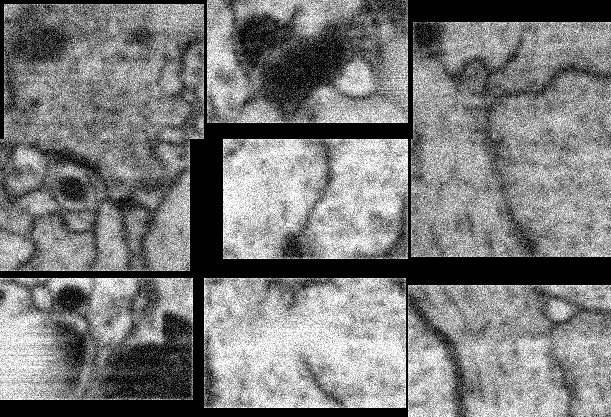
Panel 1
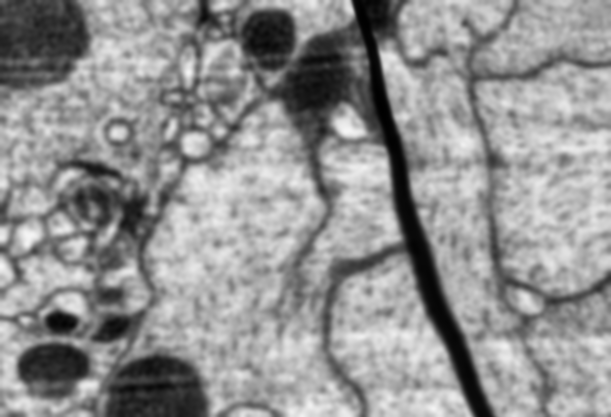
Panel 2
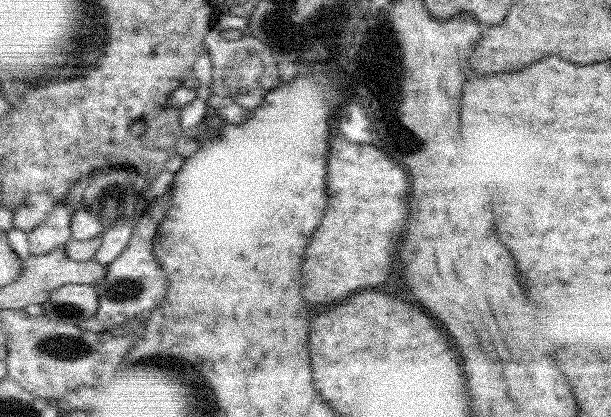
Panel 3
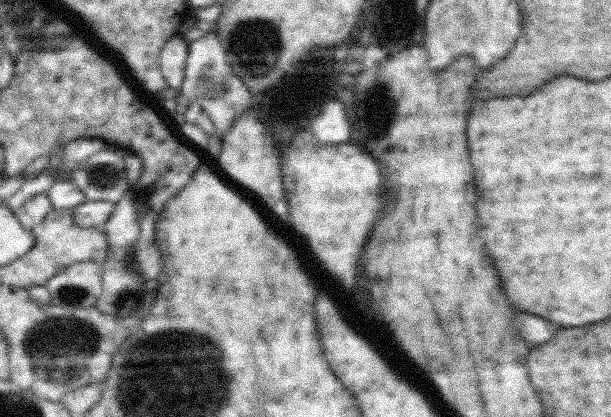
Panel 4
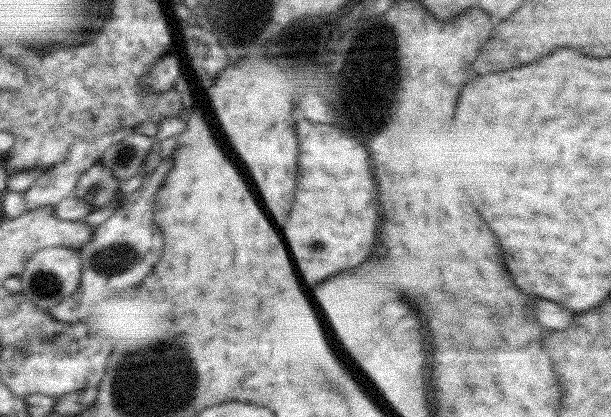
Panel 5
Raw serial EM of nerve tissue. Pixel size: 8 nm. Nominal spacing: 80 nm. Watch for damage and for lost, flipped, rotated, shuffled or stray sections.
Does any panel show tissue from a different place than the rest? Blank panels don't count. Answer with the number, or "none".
none

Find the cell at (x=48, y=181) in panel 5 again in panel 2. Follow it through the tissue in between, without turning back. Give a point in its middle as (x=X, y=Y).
(x=26, y=236)

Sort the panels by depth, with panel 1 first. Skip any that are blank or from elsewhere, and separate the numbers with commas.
1, 4, 2, 3, 5

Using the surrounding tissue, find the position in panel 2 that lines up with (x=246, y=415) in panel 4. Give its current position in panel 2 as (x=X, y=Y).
(x=245, y=407)

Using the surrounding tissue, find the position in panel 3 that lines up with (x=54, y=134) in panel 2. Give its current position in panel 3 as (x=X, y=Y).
(x=72, y=136)

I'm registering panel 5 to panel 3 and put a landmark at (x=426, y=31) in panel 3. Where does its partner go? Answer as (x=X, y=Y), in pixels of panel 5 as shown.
(x=427, y=44)

